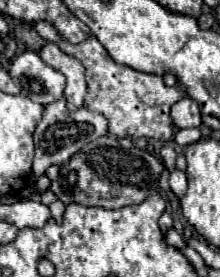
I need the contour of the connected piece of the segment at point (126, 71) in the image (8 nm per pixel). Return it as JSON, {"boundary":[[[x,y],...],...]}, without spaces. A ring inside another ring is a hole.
{"boundary":[[[36,22],[34,28],[46,42],[56,42],[66,54],[70,54],[82,62],[82,66],[86,68],[86,84],[88,84],[86,106],[90,110],[106,116],[110,134],[114,134],[118,138],[144,136],[144,138],[154,138],[154,140],[162,140],[162,142],[172,138],[174,124],[170,118],[170,108],[186,96],[186,90],[182,86],[166,86],[162,76],[144,74],[144,72],[132,70],[128,66],[116,64],[110,58],[110,54],[104,50],[104,46],[96,40],[96,36],[90,36],[80,44],[72,44],[66,38],[62,38],[60,32],[50,22]]]}

